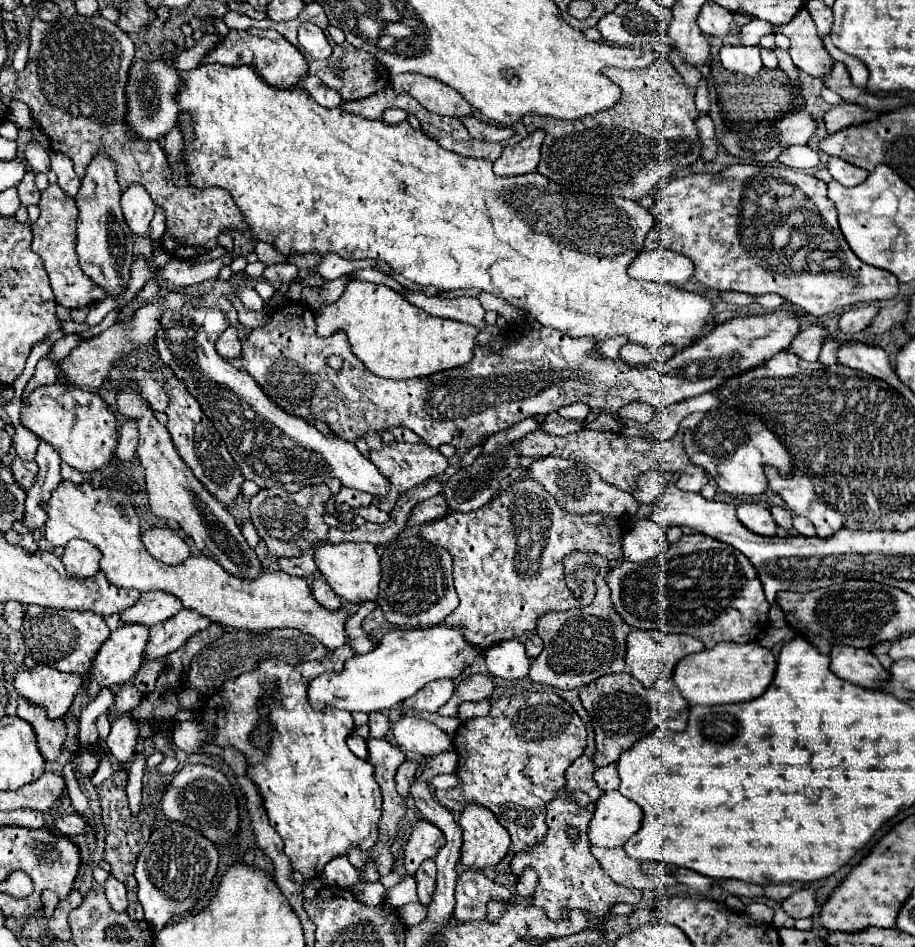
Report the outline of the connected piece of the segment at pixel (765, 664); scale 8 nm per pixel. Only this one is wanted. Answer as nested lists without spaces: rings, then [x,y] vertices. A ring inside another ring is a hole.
[[[717,643],[713,649],[683,657],[673,673],[673,681],[689,705],[723,705],[751,701],[765,693],[775,675],[775,657],[757,643]]]

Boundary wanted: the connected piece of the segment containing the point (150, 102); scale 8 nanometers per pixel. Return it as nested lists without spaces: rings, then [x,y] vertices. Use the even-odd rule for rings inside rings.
[[[205,35],[205,41],[197,41],[191,49],[185,49],[173,59],[171,63],[165,63],[163,59],[135,59],[129,69],[129,81],[125,87],[125,99],[127,99],[127,113],[125,123],[131,129],[133,135],[141,139],[161,139],[165,133],[169,133],[177,125],[179,105],[177,97],[183,89],[181,83],[181,71],[191,71],[199,65],[205,53],[209,53],[215,43],[221,41],[217,35]]]

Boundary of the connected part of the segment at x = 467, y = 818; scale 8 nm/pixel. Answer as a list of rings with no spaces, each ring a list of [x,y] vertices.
[[[477,803],[465,805],[459,825],[463,829],[461,863],[471,869],[497,865],[509,851],[511,839],[495,815]]]

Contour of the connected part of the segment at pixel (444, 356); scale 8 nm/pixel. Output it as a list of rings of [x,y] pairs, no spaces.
[[[349,281],[343,295],[317,313],[317,333],[321,337],[345,331],[353,353],[373,373],[385,379],[413,379],[437,371],[467,365],[473,359],[477,329],[453,319],[433,317],[413,307],[401,293],[387,285],[369,281]]]

